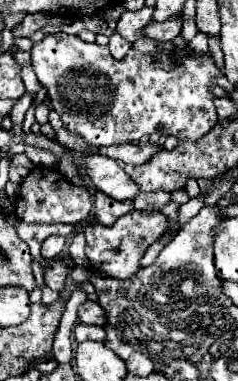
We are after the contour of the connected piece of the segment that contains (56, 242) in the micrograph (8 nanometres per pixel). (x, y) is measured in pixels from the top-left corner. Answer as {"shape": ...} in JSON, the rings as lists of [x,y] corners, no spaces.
{"shape":[[[49,236],[49,238],[45,238],[45,242],[41,246],[43,258],[47,258],[47,260],[57,258],[63,252],[65,244],[67,244],[67,238],[65,236]]]}

